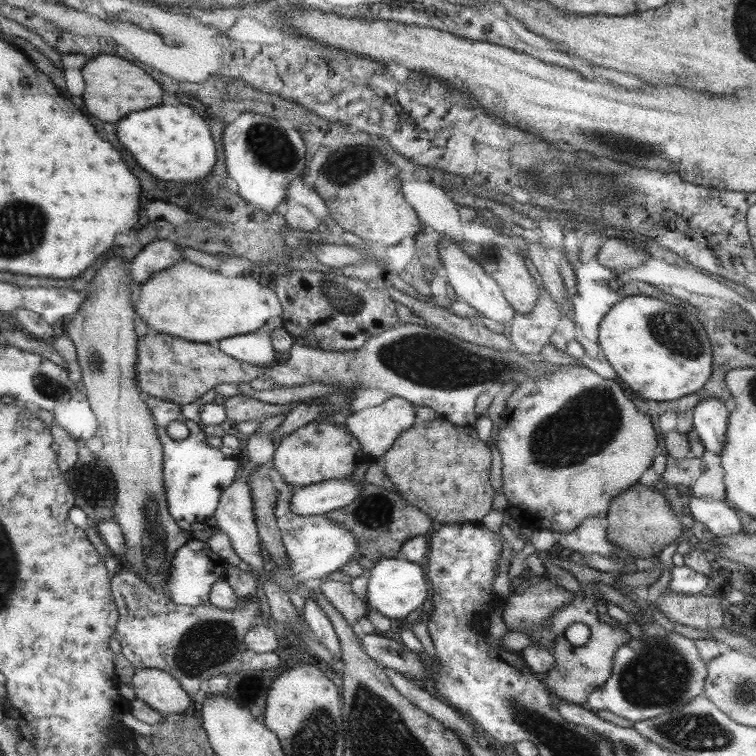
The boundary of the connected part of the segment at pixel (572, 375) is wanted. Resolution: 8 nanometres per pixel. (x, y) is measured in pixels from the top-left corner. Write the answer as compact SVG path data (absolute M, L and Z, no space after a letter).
M554 365L553 368L548 375L544 375L538 380L530 379L515 388L508 398L505 409L500 413L501 421L496 442L502 454L502 491L509 502L507 511L524 531L550 530L550 532L568 534L572 530L578 529L582 522L590 517L606 518L607 514L611 512L612 501L626 489L632 488L632 485L640 480L640 476L650 468L650 464L656 456L658 438L656 438L656 430L650 420L651 416L642 416L642 413L636 410L634 402L626 398L624 390L618 386L616 381L600 377L585 365Z

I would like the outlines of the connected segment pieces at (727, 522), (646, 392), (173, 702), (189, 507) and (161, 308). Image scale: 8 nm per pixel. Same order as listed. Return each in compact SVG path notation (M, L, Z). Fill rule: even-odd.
M689 493L691 515L705 524L717 537L730 537L742 533L742 520L724 500L706 500L702 496Z
M628 296L620 300L599 324L599 348L605 362L610 362L618 376L637 392L642 400L666 402L686 397L703 388L712 374L712 346L706 328L698 318L674 304L650 296Z
M138 669L131 687L136 699L142 700L162 716L184 713L192 704L183 686L178 686L174 676L166 671Z
M148 396L148 406L151 407L151 414L155 416L155 422L158 424L159 438L164 442L164 482L167 482L170 488L168 506L170 507L171 514L174 516L178 525L190 533L196 532L196 530L216 528L217 523L214 518L214 513L218 508L218 504L220 504L220 496L236 480L238 466L242 466L242 464L238 464L236 460L232 460L232 457L226 458L226 456L222 456L222 452L219 449L208 446L206 444L206 434L198 428L198 425L194 421L187 422L182 410L180 410L179 403L168 402L165 399ZM172 420L188 423L190 430L189 437L181 440L173 440L166 430Z
M180 259L142 282L135 311L152 332L190 342L216 344L224 338L256 332L268 319L282 317L283 306L278 295L272 285L266 287L266 277L264 285L262 281L263 277L252 274L226 277L218 270Z

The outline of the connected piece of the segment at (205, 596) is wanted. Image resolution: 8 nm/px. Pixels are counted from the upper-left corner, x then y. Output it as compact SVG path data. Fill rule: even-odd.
M193 538L186 545L180 546L175 552L168 581L163 592L177 605L200 606L210 603L212 585L220 579L225 579L226 560L210 550L207 542Z

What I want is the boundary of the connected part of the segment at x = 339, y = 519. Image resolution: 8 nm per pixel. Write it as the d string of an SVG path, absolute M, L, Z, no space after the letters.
M360 467L350 476L352 481L360 483L362 487L360 494L347 507L342 506L342 508L333 510L327 513L326 517L352 531L352 536L356 537L359 546L352 559L359 561L364 572L369 572L382 558L399 558L403 545L414 537L426 536L426 532L432 528L433 520L430 520L430 517L419 507L410 505L400 498L396 492L367 482L363 475L364 469Z

